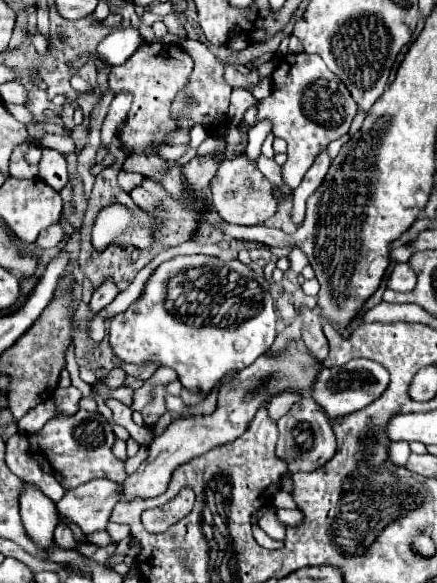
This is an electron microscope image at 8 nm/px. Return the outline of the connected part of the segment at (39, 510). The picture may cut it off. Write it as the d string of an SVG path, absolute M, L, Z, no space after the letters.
M26 484L26 490L20 496L20 514L28 538L38 544L42 552L48 552L54 544L54 528L58 524L58 512L50 498L40 490Z

